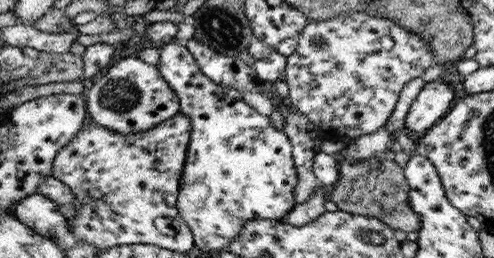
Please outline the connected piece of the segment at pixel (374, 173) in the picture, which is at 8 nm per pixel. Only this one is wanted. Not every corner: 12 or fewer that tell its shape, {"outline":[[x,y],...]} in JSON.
{"outline":[[340,153],[340,211],[419,232],[404,167]]}

